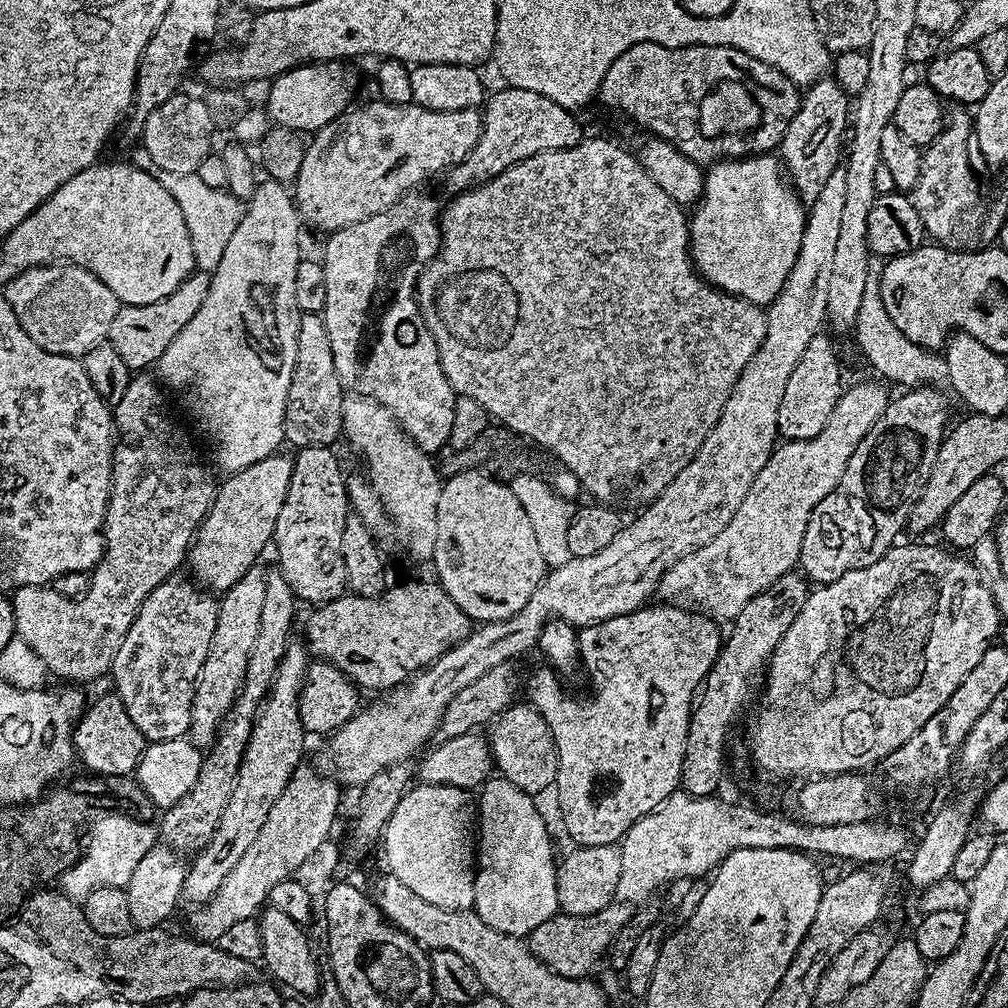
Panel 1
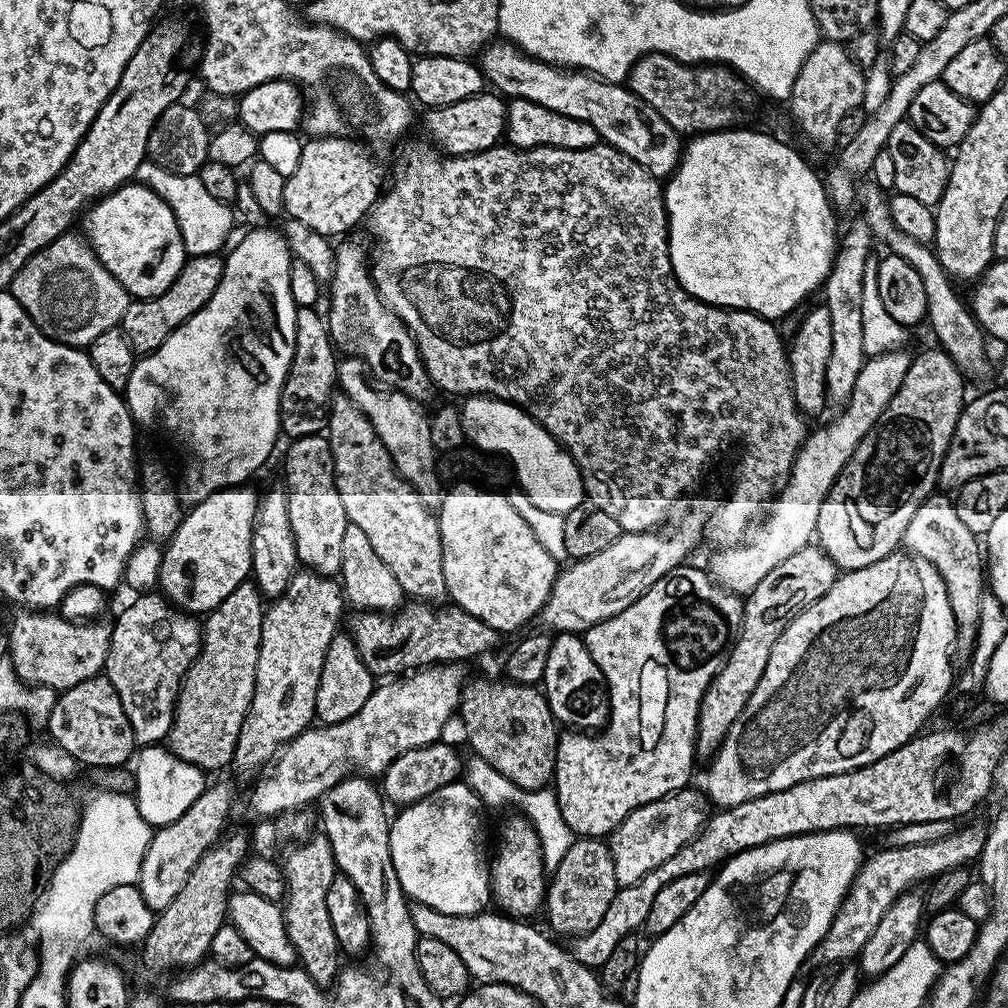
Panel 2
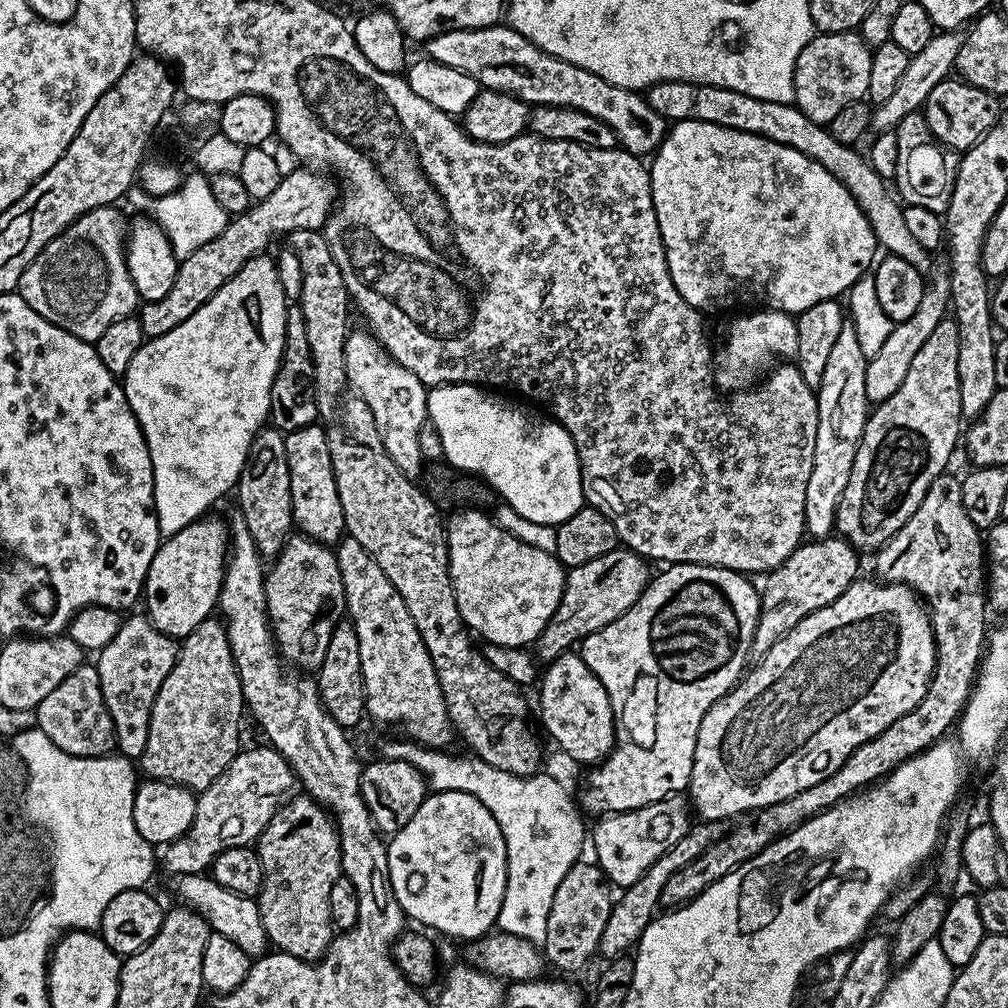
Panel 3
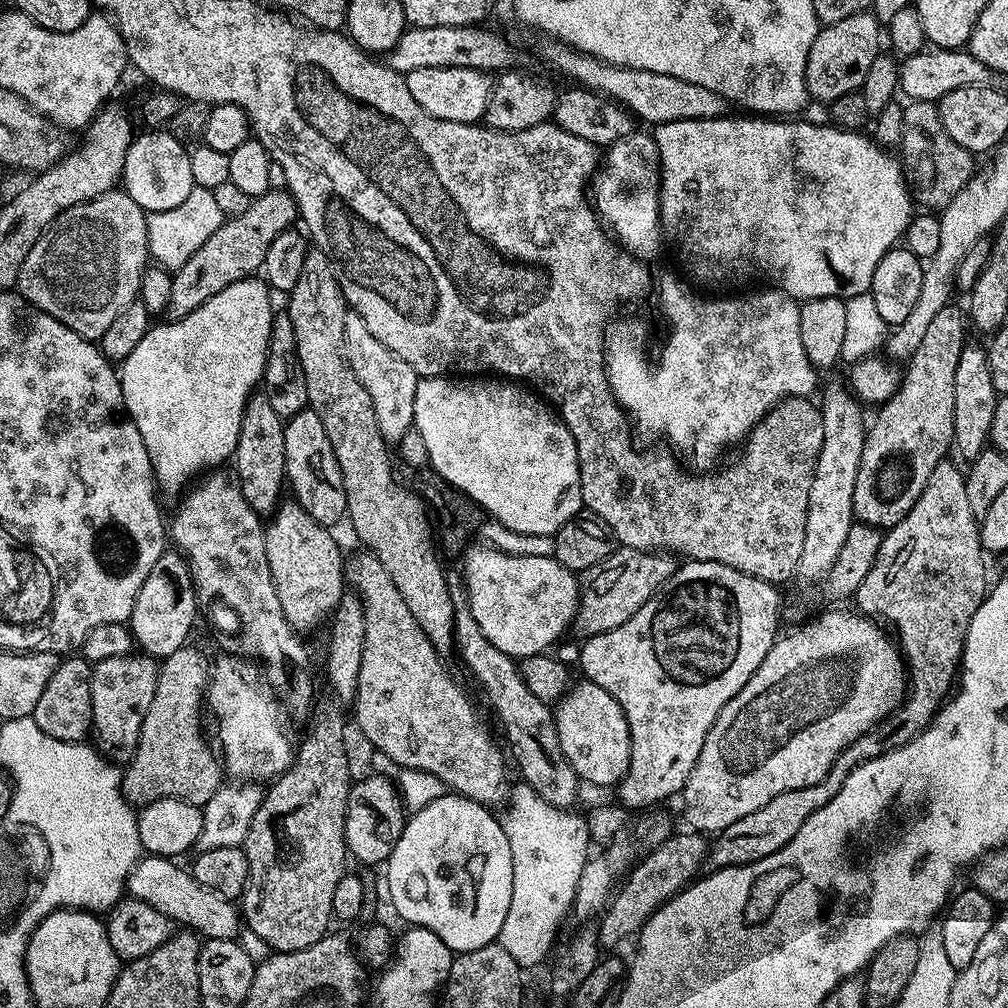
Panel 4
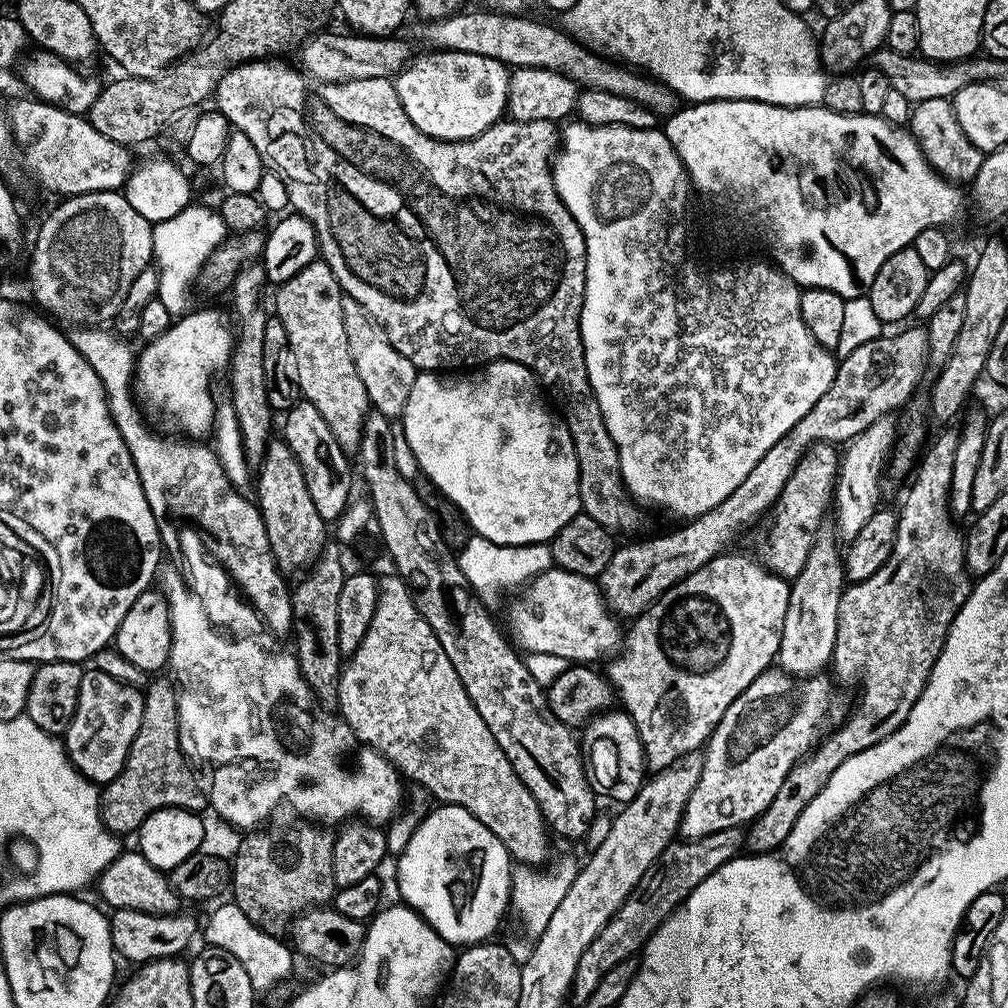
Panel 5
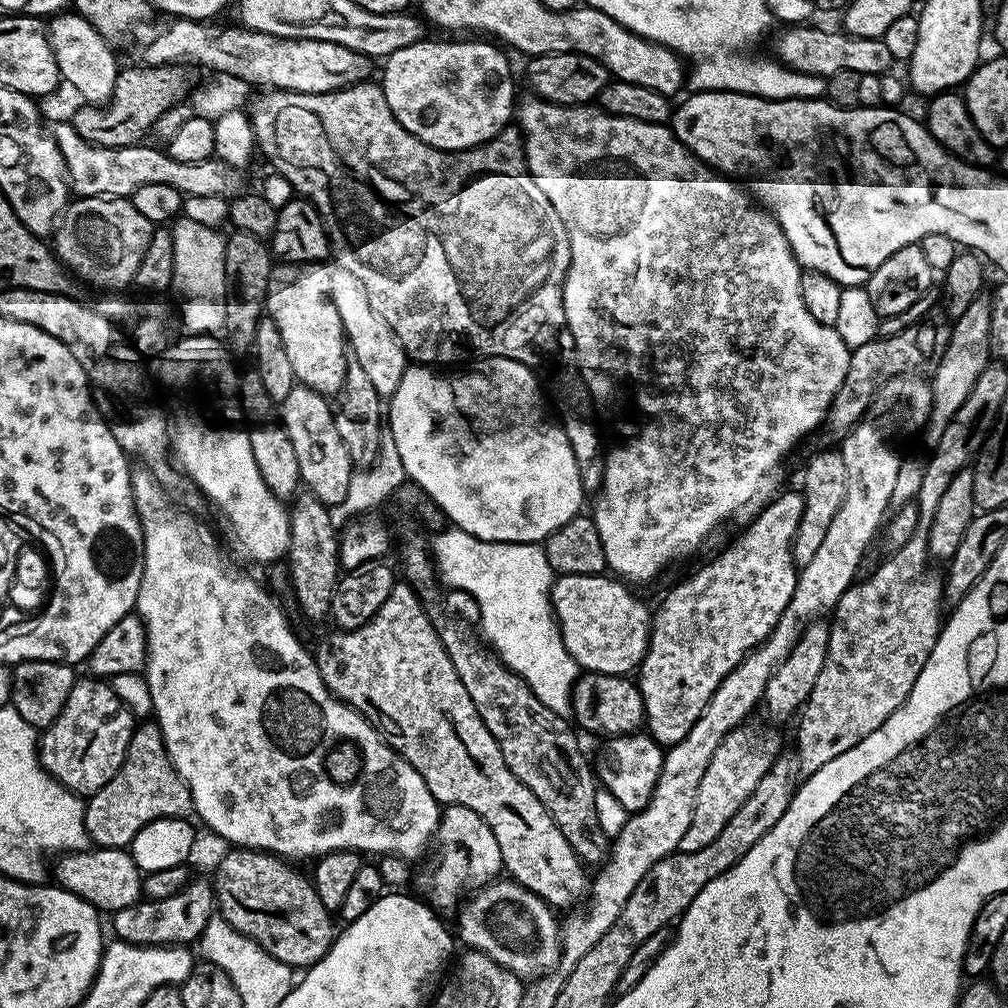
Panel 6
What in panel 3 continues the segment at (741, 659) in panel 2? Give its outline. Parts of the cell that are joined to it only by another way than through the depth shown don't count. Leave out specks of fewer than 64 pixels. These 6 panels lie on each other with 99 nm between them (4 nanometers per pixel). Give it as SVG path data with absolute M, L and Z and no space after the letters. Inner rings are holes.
M824 538L819 542L804 542L774 571L767 573L768 580L760 592L758 626L754 630L751 655L759 658L774 646L802 618L814 614L822 606L830 606L861 575L857 549L843 538Z

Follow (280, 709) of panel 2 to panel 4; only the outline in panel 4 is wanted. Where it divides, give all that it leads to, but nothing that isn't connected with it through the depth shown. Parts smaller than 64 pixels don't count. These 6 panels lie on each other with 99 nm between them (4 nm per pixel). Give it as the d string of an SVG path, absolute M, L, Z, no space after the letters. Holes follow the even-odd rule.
M295 502L281 503L264 529L266 562L270 562L270 578L274 578L274 590L278 590L282 614L286 614L286 622L300 634L318 627L323 620L325 623L340 605L346 591L346 556L340 553L339 542L328 532L331 531L314 522L314 518Z

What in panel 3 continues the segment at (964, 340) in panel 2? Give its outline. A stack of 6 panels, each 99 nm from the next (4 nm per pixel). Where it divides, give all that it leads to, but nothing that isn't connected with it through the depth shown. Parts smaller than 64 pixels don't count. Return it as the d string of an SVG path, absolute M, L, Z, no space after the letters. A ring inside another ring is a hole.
M664 80L660 84L653 84L647 89L646 99L665 121L710 122L730 130L742 130L746 134L761 136L806 154L814 162L826 166L826 170L830 170L830 174L834 174L834 178L838 178L838 182L850 190L854 202L858 202L862 214L870 222L877 245L887 255L910 262L910 266L922 274L931 269L933 257L910 234L910 229L906 227L904 208L893 189L873 170L861 153L860 156L856 153L857 149L853 145L838 142L838 138L830 135L827 127L806 118L806 114L802 114L795 103L766 102L762 98L750 98L750 94L742 94L738 90L709 84L691 84L685 80Z

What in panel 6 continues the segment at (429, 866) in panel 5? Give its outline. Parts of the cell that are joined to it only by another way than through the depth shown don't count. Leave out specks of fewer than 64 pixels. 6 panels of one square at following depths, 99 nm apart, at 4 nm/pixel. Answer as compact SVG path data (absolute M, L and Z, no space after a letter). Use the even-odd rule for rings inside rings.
M449 804L441 811L440 827L434 837L434 852L435 848L436 865L432 868L428 888L432 891L431 903L437 909L455 909L465 898L479 892L485 884L491 884L501 875L498 842L490 826L486 826L486 822L466 806Z

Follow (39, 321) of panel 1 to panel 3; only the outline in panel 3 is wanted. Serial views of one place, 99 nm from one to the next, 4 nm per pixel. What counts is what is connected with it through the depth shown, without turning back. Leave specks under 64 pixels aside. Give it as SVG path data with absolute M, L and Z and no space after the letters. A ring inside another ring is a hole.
M109 206L82 214L82 218L75 220L67 230L54 237L42 249L38 258L34 258L30 266L26 266L20 279L18 291L20 297L30 306L30 310L38 310L38 314L42 314L46 322L54 322L54 326L89 342L102 338L102 333L106 331L106 326L110 326L110 322L118 322L118 318L131 316L138 308L136 287L124 260L126 220L124 224L123 218L116 210L115 207Z

